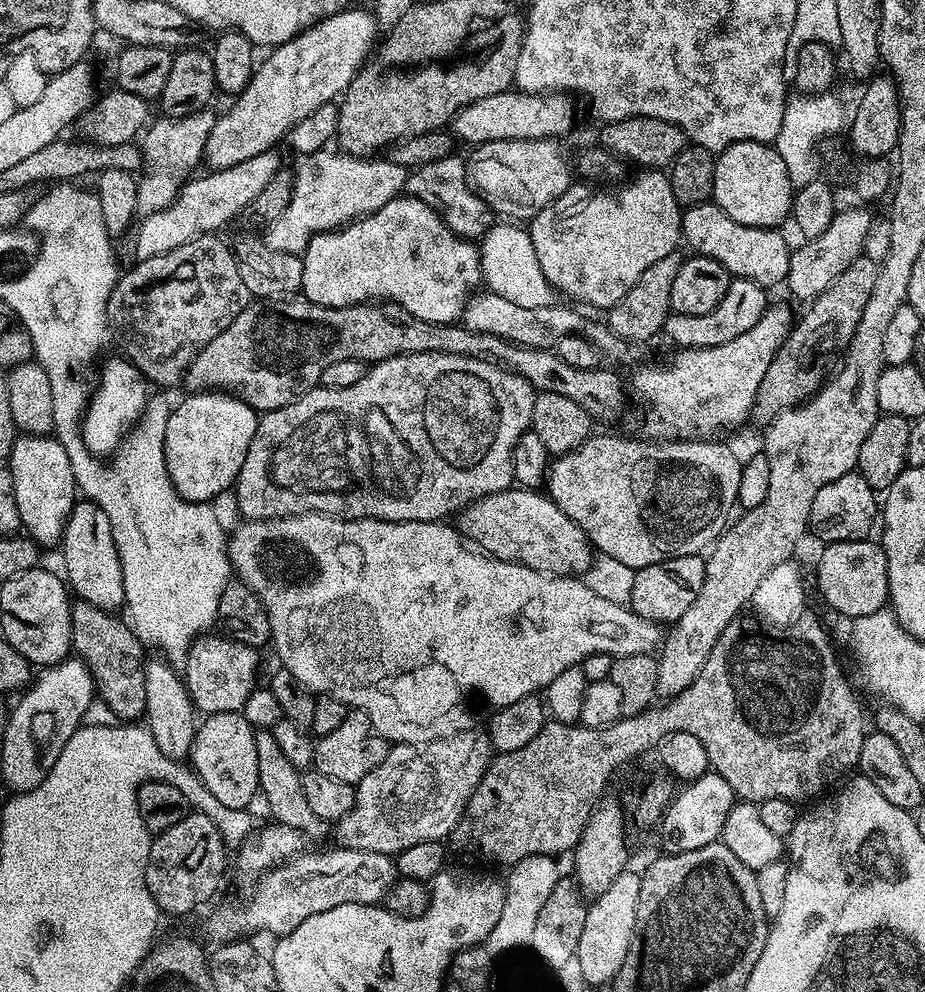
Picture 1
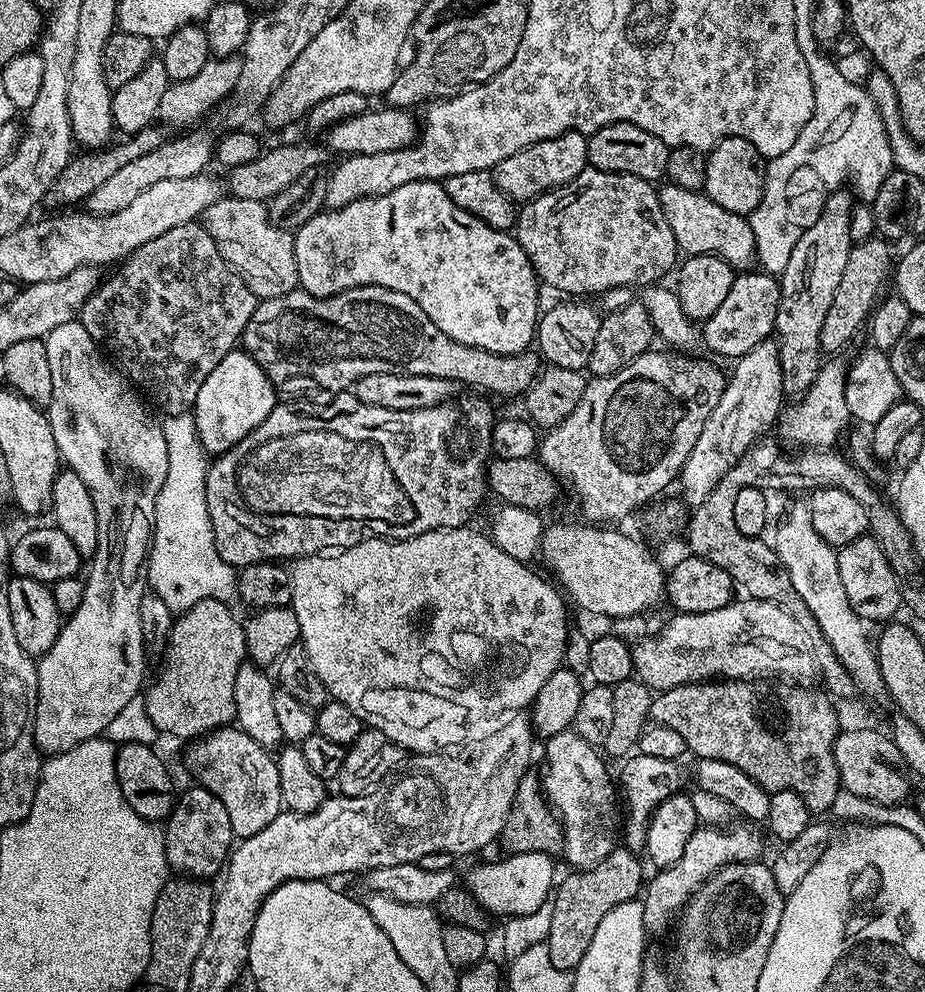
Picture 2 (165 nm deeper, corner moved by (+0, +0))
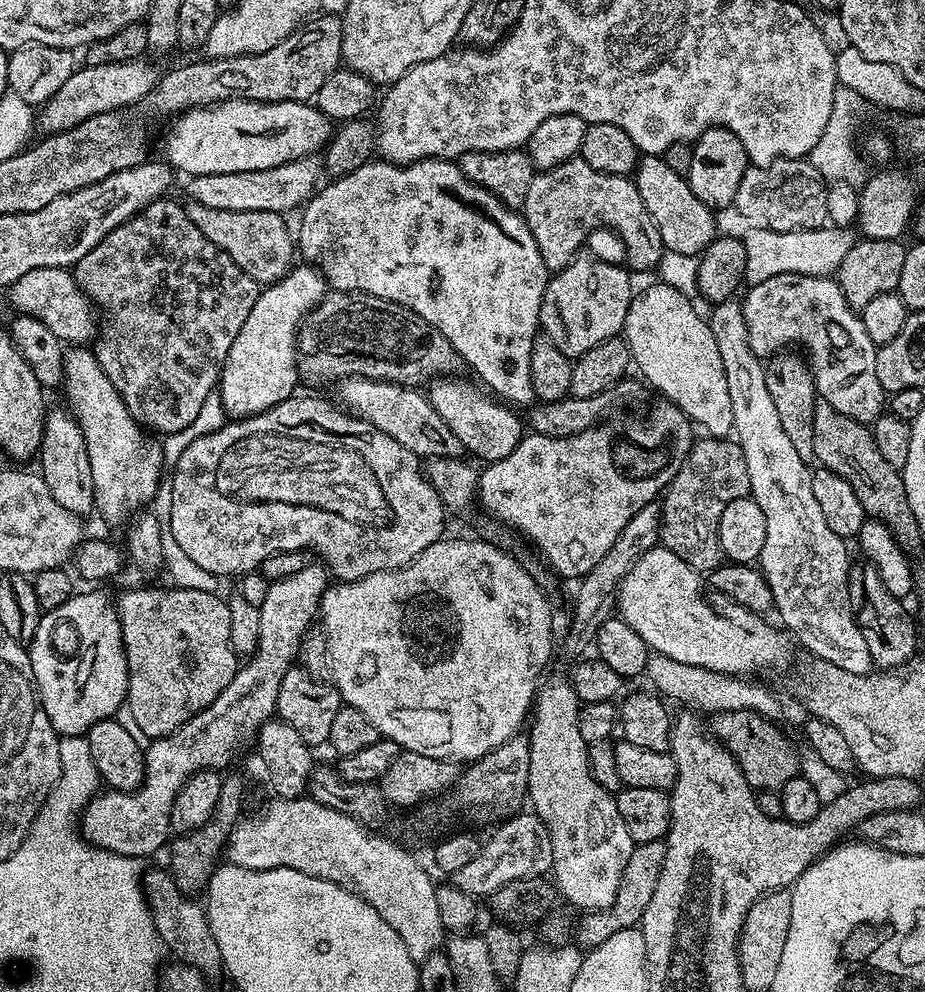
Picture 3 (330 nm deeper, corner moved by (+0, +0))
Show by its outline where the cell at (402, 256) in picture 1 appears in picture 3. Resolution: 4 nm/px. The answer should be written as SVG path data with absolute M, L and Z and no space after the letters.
M372 158L353 173L329 179L327 182L329 184L325 183L312 199L303 205L299 213L301 214L300 232L298 228L299 255L301 252L308 259L305 261L337 292L365 292L414 310L418 318L426 318L426 322L430 322L430 326L434 326L434 330L438 330L444 335L446 342L450 342L450 346L458 350L465 365L480 375L479 383L485 389L491 390L501 401L509 405L531 405L536 400L536 395L534 382L530 382L530 350L534 346L540 328L540 307L550 273L546 262L542 262L542 254L538 254L538 242L534 242L534 234L530 234L530 226L523 215L517 209L508 208L498 198L494 198L490 190L474 186L474 182L470 182L470 178L462 174L459 163L450 160L419 160L413 164L389 164L383 158Z

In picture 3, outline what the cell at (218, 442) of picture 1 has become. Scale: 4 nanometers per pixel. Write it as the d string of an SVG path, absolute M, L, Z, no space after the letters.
M311 266L303 267L293 267L281 280L267 285L254 302L250 318L246 318L242 330L238 330L238 338L234 338L234 346L230 346L218 385L225 417L257 416L289 399L297 391L298 326L303 324L312 309L324 301L326 295L324 277Z

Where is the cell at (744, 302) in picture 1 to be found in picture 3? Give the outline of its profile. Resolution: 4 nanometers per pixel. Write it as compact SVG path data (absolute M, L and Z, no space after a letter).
M784 273L777 274L764 282L758 282L747 291L743 293L745 296L744 298L742 296L742 305L749 344L754 354L761 358L771 358L778 352L799 346L806 353L808 367L812 370L819 399L823 403L834 406L838 414L846 414L858 422L871 426L886 408L886 394L878 382L876 369L878 345L870 342L870 334L866 334L866 326L862 326L859 311L848 305L835 279L826 276L800 276L799 273Z

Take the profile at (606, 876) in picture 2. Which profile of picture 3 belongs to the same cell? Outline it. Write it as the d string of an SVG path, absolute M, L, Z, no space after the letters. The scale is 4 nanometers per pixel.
M655 840L645 844L637 844L630 854L630 862L626 862L626 870L622 874L622 882L618 886L616 901L603 908L601 912L585 911L584 916L574 924L574 934L576 930L575 943L581 949L591 950L597 948L606 938L611 938L613 934L618 934L618 930L635 928L639 925L640 919L646 914L646 906L650 906L650 898L654 895L654 890L658 886L658 877L662 874L664 863L666 862L666 843L664 840Z

